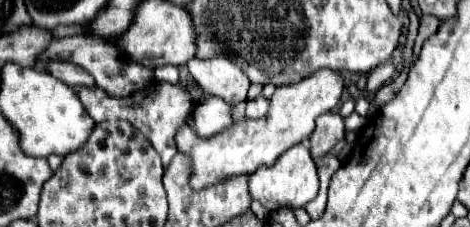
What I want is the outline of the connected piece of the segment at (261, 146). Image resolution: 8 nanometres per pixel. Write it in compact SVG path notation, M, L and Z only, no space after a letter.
M323 68L311 74L307 80L301 80L299 84L277 86L267 116L259 120L235 122L227 130L211 138L199 138L189 126L181 126L177 132L177 148L179 152L193 158L191 186L199 190L237 174L251 174L259 166L275 164L275 160L291 146L307 144L315 128L315 118L325 112L331 112L341 102L343 86L343 76L337 70Z

